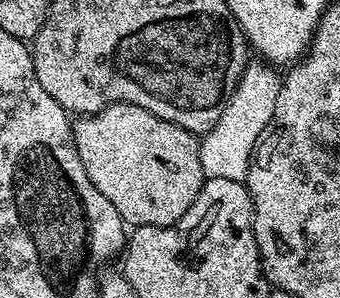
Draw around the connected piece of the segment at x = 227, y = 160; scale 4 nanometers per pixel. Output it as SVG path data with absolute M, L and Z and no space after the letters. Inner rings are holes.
M250 62L233 90L233 95L227 104L227 113L221 115L219 121L210 131L206 131L200 140L201 164L208 178L227 177L227 181L240 183L248 180L253 149L275 113L275 101L281 88L282 76L276 75L272 70L276 71L264 62Z

